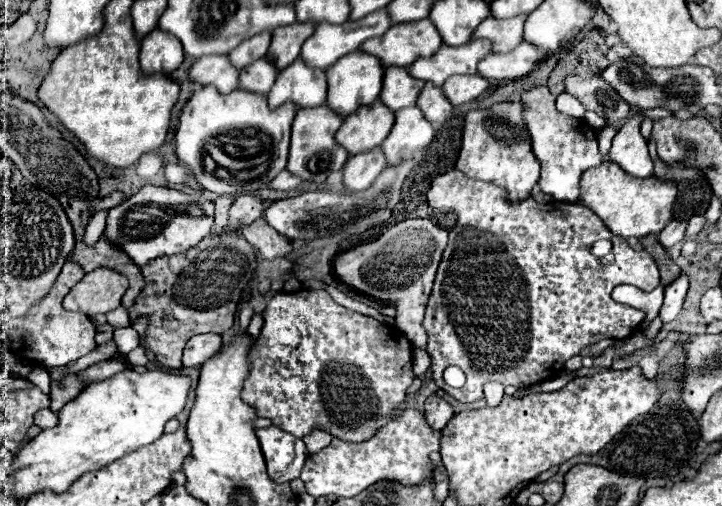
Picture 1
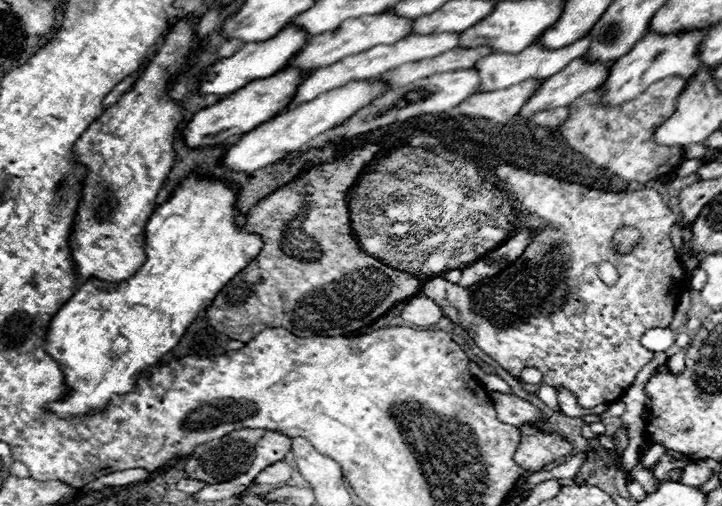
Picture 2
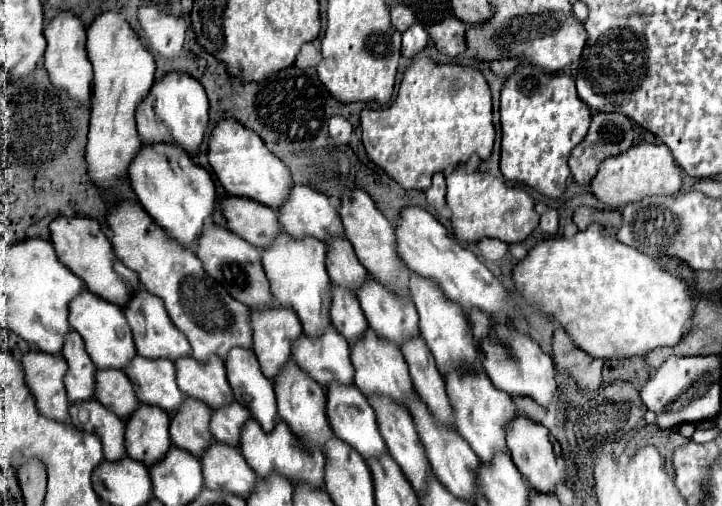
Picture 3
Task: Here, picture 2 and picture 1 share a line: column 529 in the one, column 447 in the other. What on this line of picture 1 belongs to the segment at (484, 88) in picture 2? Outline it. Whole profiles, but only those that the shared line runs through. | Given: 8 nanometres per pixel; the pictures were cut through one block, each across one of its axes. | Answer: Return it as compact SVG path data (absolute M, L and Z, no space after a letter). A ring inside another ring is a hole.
M468 42L456 48L442 46L434 56L418 58L406 70L412 78L432 82L434 86L440 88L450 76L476 74L478 62L484 56L488 56L490 48L492 48L490 42Z

